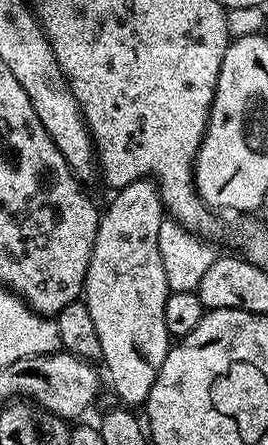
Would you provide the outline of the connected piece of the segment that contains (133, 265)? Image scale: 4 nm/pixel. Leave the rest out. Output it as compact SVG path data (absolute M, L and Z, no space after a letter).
M143 180L121 187L118 199L99 217L98 231L94 237L94 250L90 254L90 266L86 269L84 301L96 324L96 336L100 336L102 362L114 381L114 390L130 408L141 407L150 394L158 370L164 364L172 345L164 324L164 304L168 293L164 264L158 247L158 232L164 219L162 198L153 181Z

